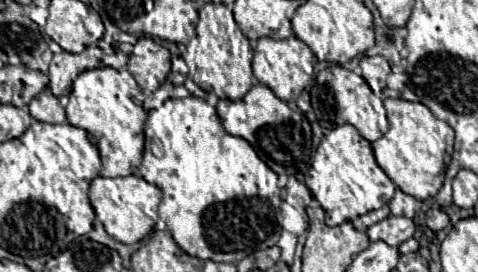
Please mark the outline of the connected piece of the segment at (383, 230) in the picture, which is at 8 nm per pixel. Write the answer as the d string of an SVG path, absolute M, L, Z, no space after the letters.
M389 216L377 224L373 224L369 230L367 230L367 236L369 240L383 240L387 242L389 246L397 248L401 242L413 238L413 232L415 232L415 224L413 220L409 218L403 218L403 216Z

